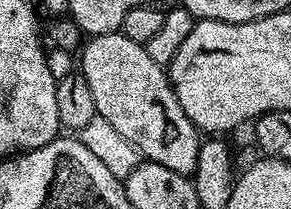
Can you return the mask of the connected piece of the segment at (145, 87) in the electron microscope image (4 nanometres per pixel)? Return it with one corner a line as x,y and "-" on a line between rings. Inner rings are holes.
113,31
87,38
81,51
80,73
88,81
88,89
92,89
97,115
104,117
104,121
124,137
124,141
131,143
139,156
181,175
193,176
200,132
188,113
180,109
169,74
148,57
145,46
128,41
128,37

